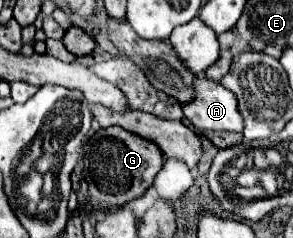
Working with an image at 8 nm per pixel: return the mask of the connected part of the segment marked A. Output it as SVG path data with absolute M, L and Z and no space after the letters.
M197 74L197 100L183 106L185 118L205 132L243 132L243 116L231 90Z

